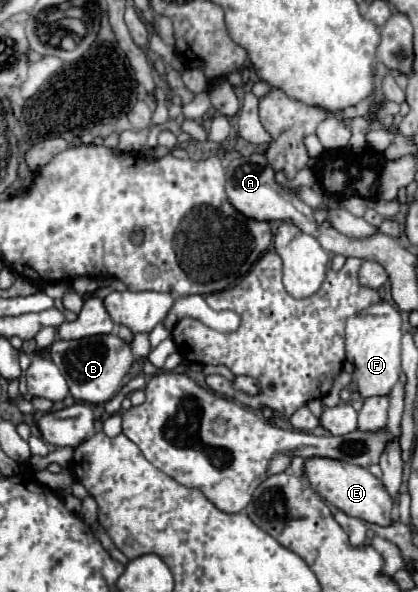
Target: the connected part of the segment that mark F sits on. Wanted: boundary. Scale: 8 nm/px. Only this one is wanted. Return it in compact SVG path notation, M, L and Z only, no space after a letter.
M378 301L346 323L346 359L354 363L354 381L362 397L370 395L388 395L394 383L402 375L400 367L400 349L402 349L402 317L400 311L388 301Z

